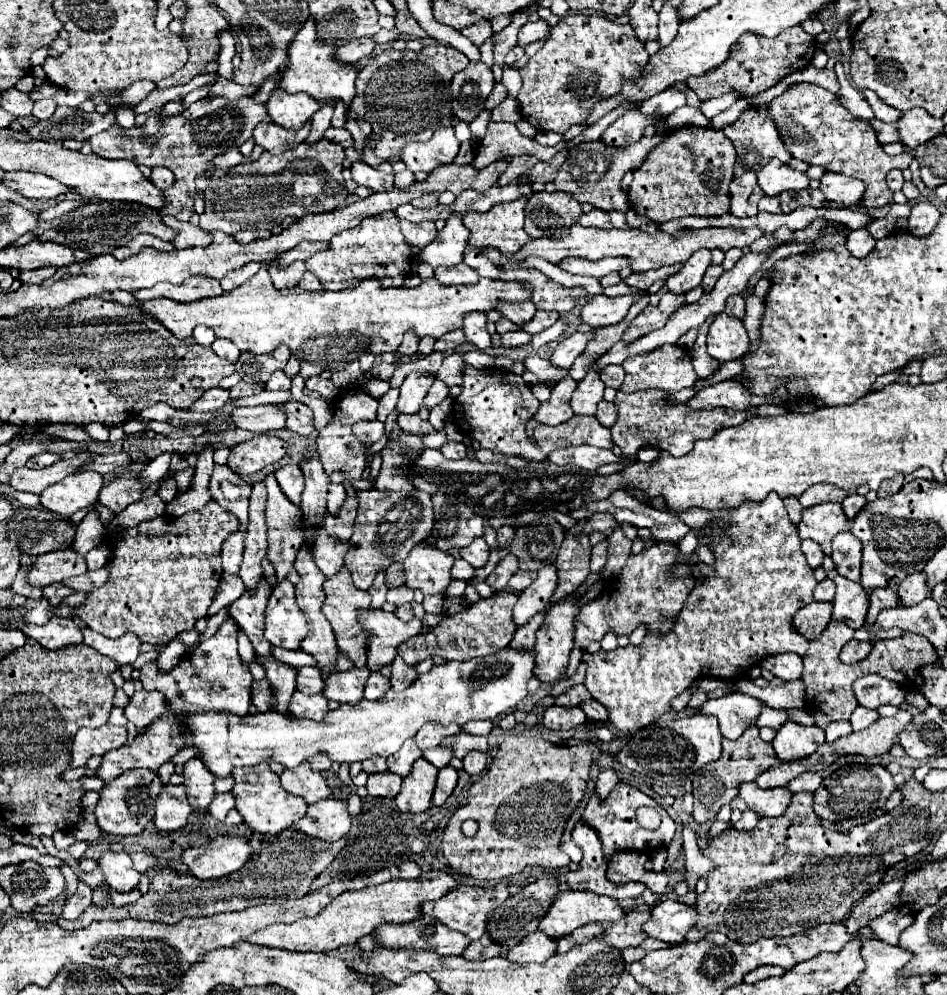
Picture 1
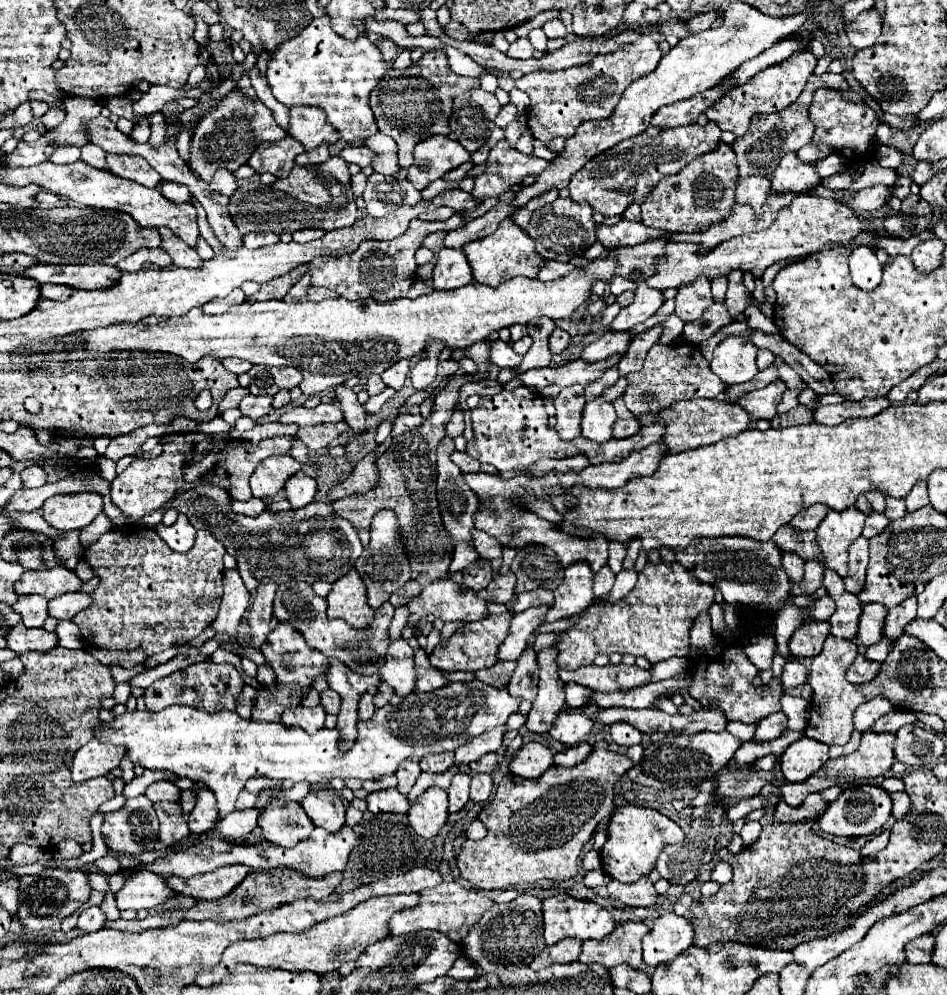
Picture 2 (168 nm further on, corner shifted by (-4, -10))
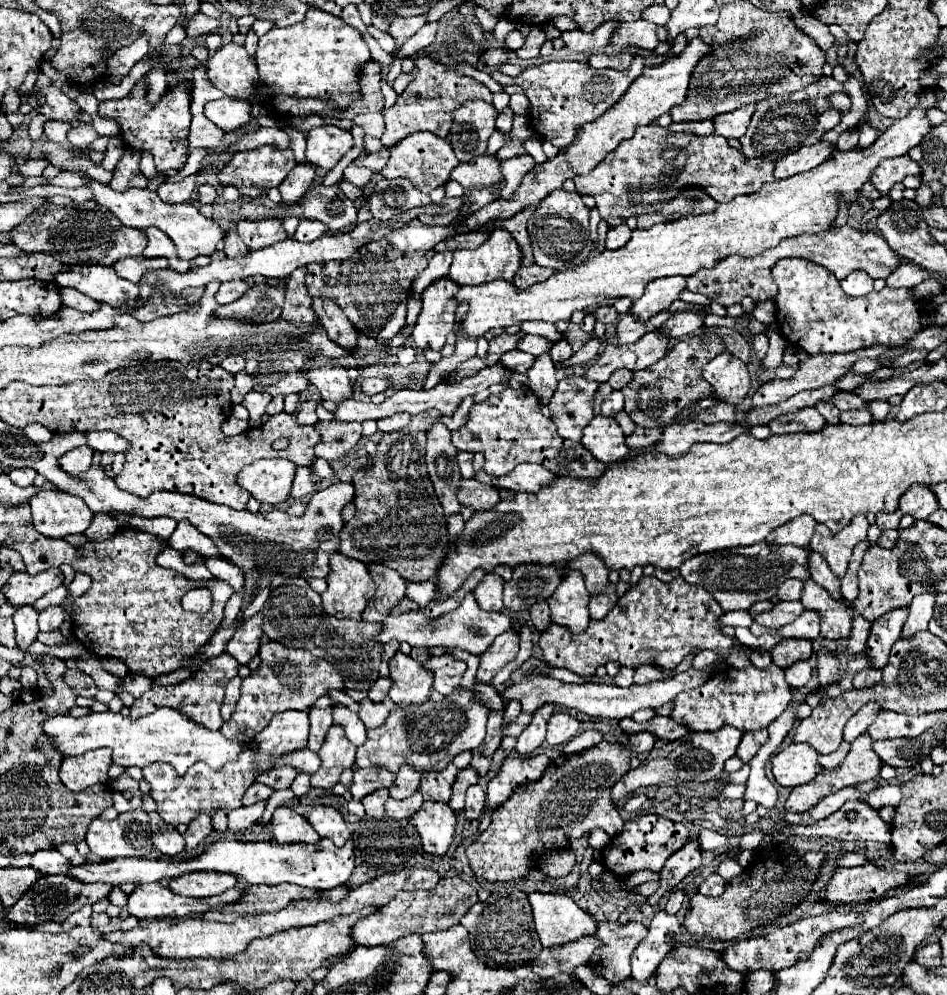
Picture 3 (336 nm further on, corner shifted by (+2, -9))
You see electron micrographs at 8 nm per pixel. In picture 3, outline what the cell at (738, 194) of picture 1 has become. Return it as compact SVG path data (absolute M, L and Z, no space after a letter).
M646 125L638 127L632 139L622 141L588 175L576 175L574 183L576 193L592 195L600 217L610 227L616 227L632 215L660 211L686 185L700 185L712 199L726 203L738 195L760 191L764 183L774 181L772 171L772 161L746 159L720 135L698 137L694 133L674 133L658 125Z

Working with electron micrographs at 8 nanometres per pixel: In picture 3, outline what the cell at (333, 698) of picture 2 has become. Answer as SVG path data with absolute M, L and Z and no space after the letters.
M336 703L336 705L332 705L332 715L334 715L334 723L344 727L346 737L350 739L350 743L362 745L366 741L366 727L354 711Z

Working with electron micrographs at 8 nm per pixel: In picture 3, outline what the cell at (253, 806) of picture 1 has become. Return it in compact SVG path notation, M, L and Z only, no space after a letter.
M286 805L276 807L270 829L276 843L316 843L320 839L320 835L310 827L306 817Z

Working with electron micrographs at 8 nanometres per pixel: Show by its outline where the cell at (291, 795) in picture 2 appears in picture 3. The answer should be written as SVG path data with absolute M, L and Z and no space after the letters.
M254 803L250 807L238 807L228 811L228 829L230 831L244 831L252 827L264 813L266 803Z

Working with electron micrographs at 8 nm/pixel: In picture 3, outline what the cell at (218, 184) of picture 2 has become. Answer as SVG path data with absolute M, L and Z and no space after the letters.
M200 185L198 187L198 201L202 201L202 203L214 203L216 197L218 197L216 187L212 187L212 185Z

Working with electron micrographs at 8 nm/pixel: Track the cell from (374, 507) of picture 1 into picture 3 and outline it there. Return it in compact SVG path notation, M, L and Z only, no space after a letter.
M366 563L372 581L376 583L376 593L362 611L364 621L382 621L388 617L390 609L404 597L406 581L390 567L382 563Z

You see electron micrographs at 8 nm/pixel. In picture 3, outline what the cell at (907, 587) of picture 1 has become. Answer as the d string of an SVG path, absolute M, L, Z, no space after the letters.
M900 607L898 611L890 611L872 623L872 631L866 643L866 655L872 661L872 667L882 669L888 663L890 649L896 639L900 639L902 625L906 621L908 607Z

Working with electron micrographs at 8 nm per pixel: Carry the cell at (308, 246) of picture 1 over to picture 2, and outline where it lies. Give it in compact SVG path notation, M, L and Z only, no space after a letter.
M294 268L292 272L280 276L280 278L272 278L270 282L264 282L264 286L260 286L260 290L248 298L248 302L258 302L258 300L282 300L288 290L300 280L300 276L304 274L306 270L300 268Z

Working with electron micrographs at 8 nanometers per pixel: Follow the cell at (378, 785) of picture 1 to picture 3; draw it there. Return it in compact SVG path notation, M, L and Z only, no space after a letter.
M378 789L378 791L374 791L374 793L370 793L370 795L366 795L364 799L362 799L362 805L364 805L364 809L366 809L366 815L368 817L372 817L372 819L382 819L384 815L386 815L386 811L384 811L384 803L388 801L388 789Z

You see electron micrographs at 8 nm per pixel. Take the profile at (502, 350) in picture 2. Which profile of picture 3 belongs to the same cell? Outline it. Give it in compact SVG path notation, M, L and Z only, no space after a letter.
M512 349L512 351L502 355L500 363L506 365L508 369L514 369L516 373L526 373L530 369L530 365L534 363L534 355L528 355L528 353L522 353L518 349Z

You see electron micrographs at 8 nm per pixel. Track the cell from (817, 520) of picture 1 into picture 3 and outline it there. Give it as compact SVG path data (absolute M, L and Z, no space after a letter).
M854 515L854 519L848 523L848 527L838 531L838 535L830 535L830 531L826 531L826 527L822 527L822 523L818 523L810 547L812 547L812 551L818 551L830 565L832 573L838 579L842 579L848 569L848 559L852 555L854 545L864 541L868 535L868 525L870 523L866 521L864 515Z

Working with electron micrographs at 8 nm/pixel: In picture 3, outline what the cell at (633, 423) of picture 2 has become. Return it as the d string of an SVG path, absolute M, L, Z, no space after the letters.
M636 427L636 431L632 435L626 435L626 445L630 449L638 449L638 447L648 447L652 443L656 443L660 439L662 431L660 429L648 429L648 427Z

